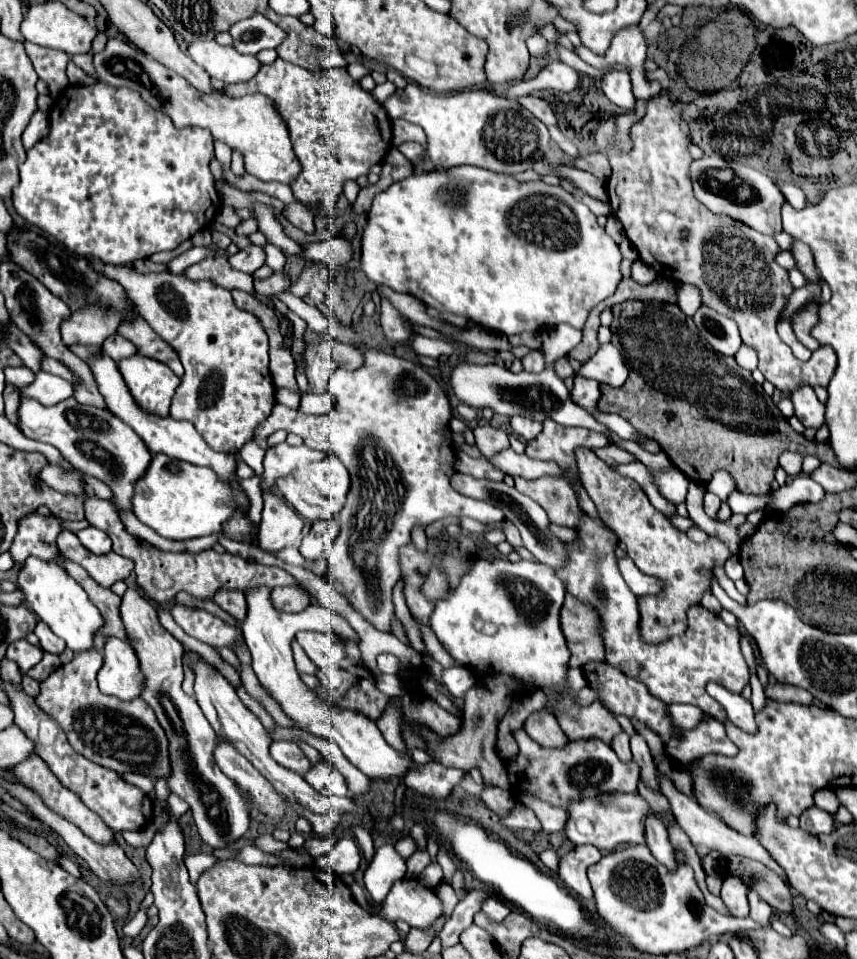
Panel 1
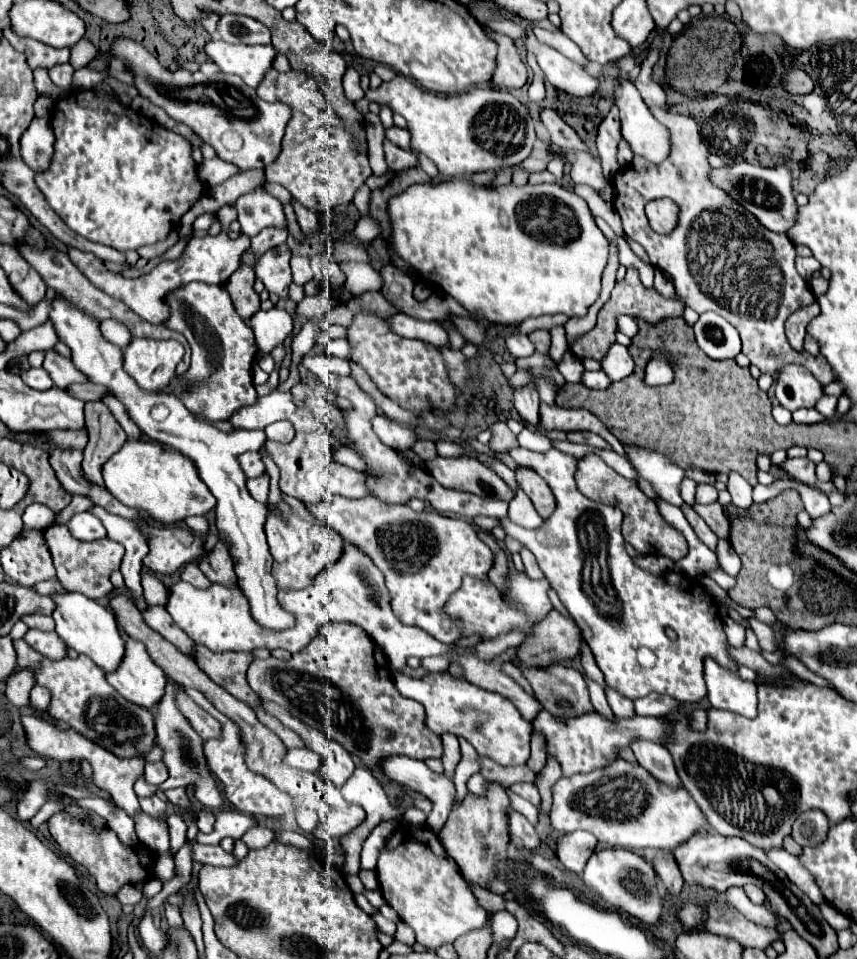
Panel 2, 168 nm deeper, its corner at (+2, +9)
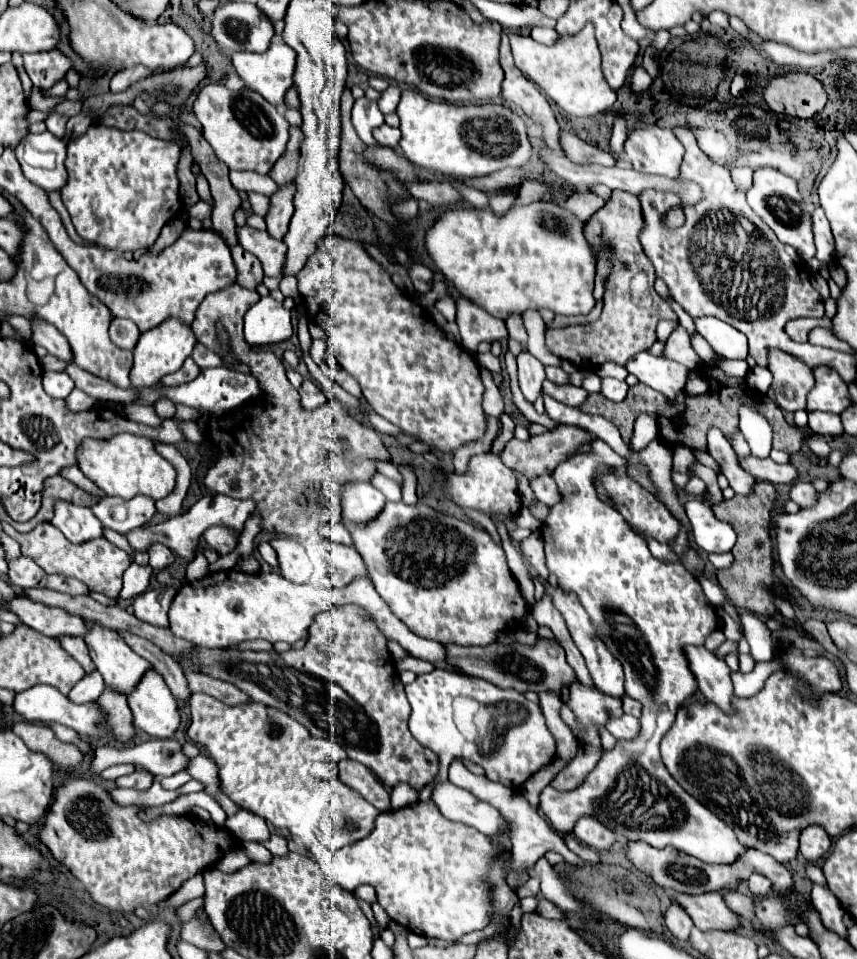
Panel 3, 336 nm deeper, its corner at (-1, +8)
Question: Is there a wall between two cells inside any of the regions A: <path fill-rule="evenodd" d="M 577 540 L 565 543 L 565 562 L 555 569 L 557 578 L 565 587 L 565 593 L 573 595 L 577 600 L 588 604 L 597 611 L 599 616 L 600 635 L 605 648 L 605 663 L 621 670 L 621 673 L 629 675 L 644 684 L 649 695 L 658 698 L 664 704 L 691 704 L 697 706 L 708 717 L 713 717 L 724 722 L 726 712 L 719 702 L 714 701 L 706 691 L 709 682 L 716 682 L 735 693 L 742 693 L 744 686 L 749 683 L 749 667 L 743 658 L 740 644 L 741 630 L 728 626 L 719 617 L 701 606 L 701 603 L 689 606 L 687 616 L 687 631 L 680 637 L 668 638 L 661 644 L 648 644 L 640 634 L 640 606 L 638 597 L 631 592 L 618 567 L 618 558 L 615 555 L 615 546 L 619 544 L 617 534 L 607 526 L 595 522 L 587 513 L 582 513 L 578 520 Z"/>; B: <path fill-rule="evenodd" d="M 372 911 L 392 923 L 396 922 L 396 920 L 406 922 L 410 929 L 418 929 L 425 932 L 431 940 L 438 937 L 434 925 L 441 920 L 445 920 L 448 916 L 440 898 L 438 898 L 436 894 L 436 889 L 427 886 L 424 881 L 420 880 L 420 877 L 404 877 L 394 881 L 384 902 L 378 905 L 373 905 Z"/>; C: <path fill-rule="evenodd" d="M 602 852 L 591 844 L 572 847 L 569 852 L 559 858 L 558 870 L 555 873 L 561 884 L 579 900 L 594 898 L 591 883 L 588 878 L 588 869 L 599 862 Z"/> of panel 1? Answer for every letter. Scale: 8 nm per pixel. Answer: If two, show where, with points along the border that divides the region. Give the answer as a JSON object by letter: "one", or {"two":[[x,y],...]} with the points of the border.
{"A":"one","B":"one","C":"one"}

